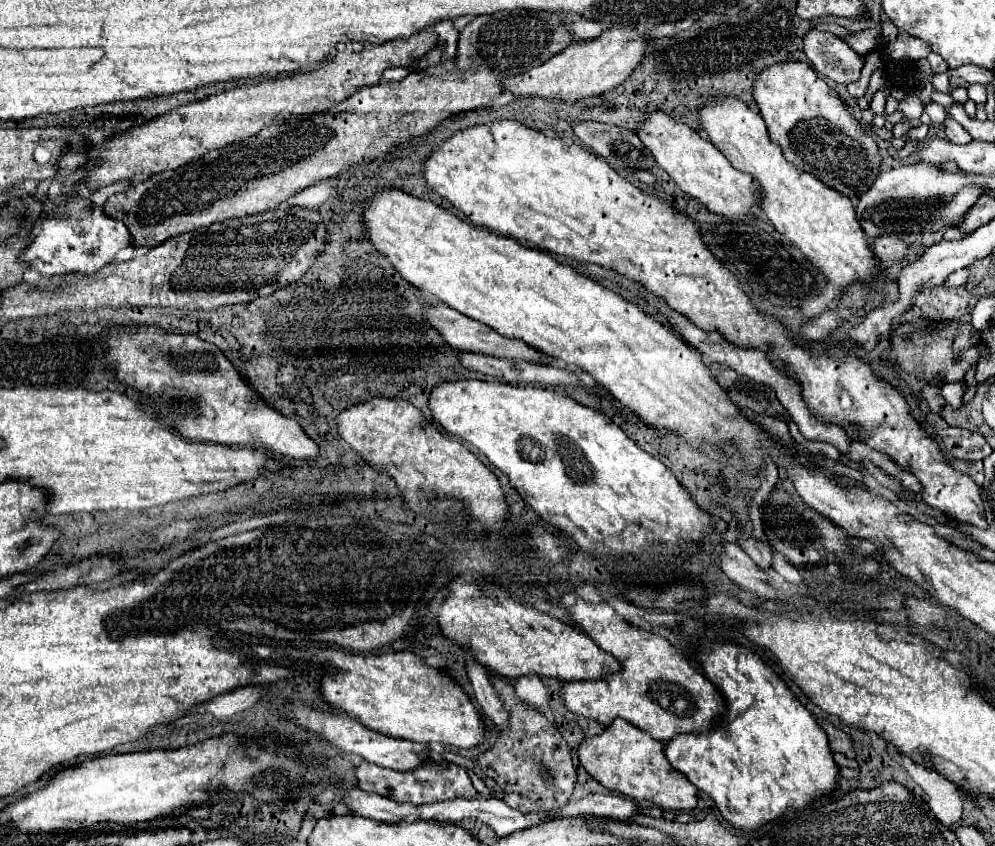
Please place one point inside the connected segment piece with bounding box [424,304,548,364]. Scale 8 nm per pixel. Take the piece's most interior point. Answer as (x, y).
(459, 331)

